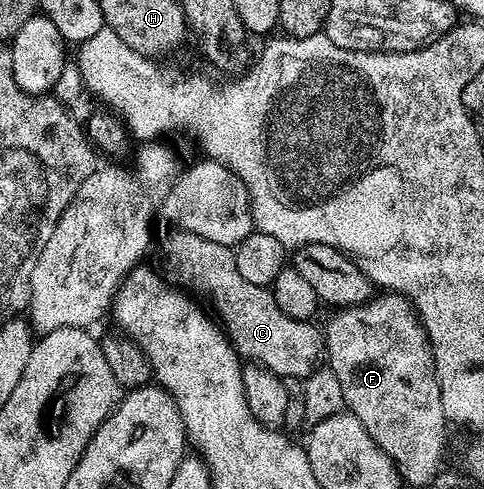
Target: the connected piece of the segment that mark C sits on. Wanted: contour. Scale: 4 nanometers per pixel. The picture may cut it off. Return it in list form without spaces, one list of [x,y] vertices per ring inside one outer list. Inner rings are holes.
[[[172,231],[172,234],[164,241],[164,273],[163,276],[169,282],[177,281],[177,283],[172,282],[177,286],[189,285],[194,292],[201,293],[202,296],[212,300],[213,307],[220,312],[219,320],[222,322],[223,332],[231,341],[232,348],[245,362],[264,366],[265,369],[281,379],[289,379],[288,377],[303,379],[308,376],[310,371],[317,368],[316,360],[319,359],[320,353],[322,357],[321,330],[319,333],[312,321],[290,319],[290,315],[286,315],[278,307],[271,288],[255,285],[242,279],[242,275],[238,275],[236,254],[229,246],[222,243],[210,243],[210,239],[202,239],[193,233]]]

